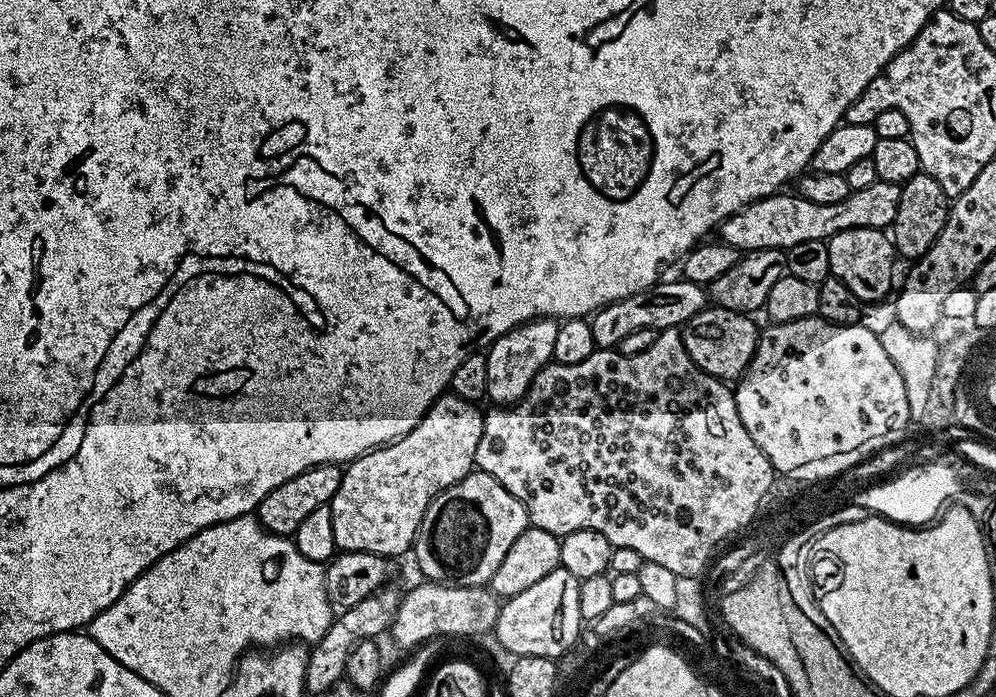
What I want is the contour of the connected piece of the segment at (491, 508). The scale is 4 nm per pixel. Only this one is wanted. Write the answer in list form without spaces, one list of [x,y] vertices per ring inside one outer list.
[[[473,470],[430,502],[416,531],[416,564],[425,581],[450,587],[487,585],[514,538],[529,527],[528,512],[490,474]]]

